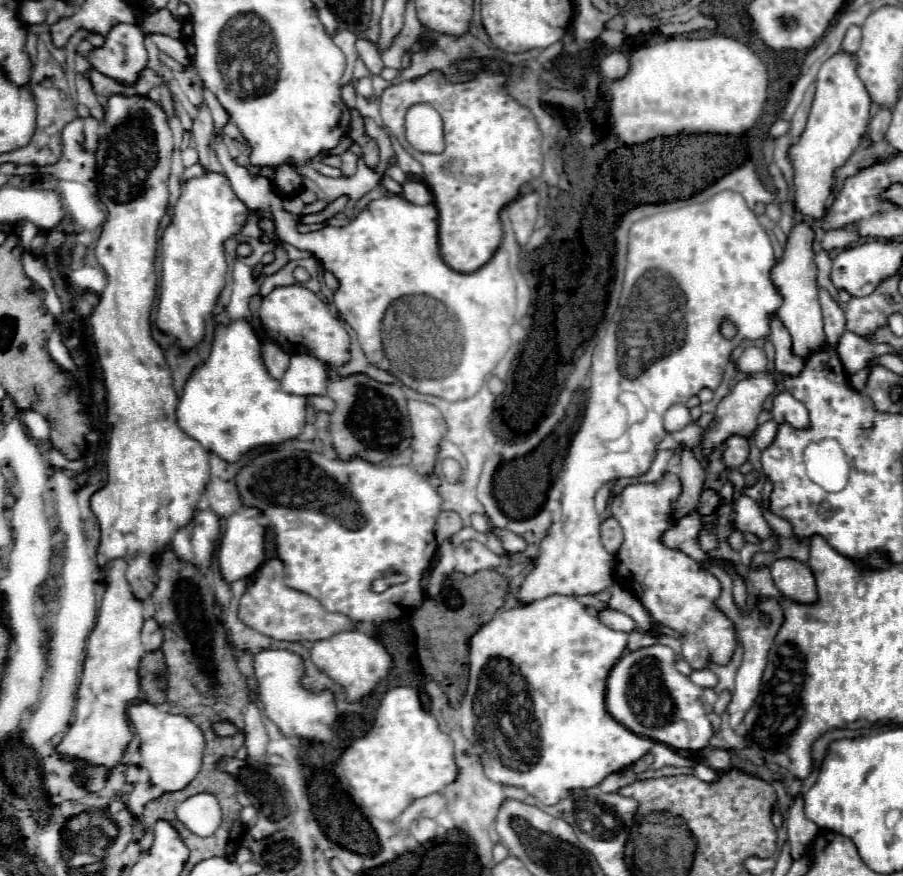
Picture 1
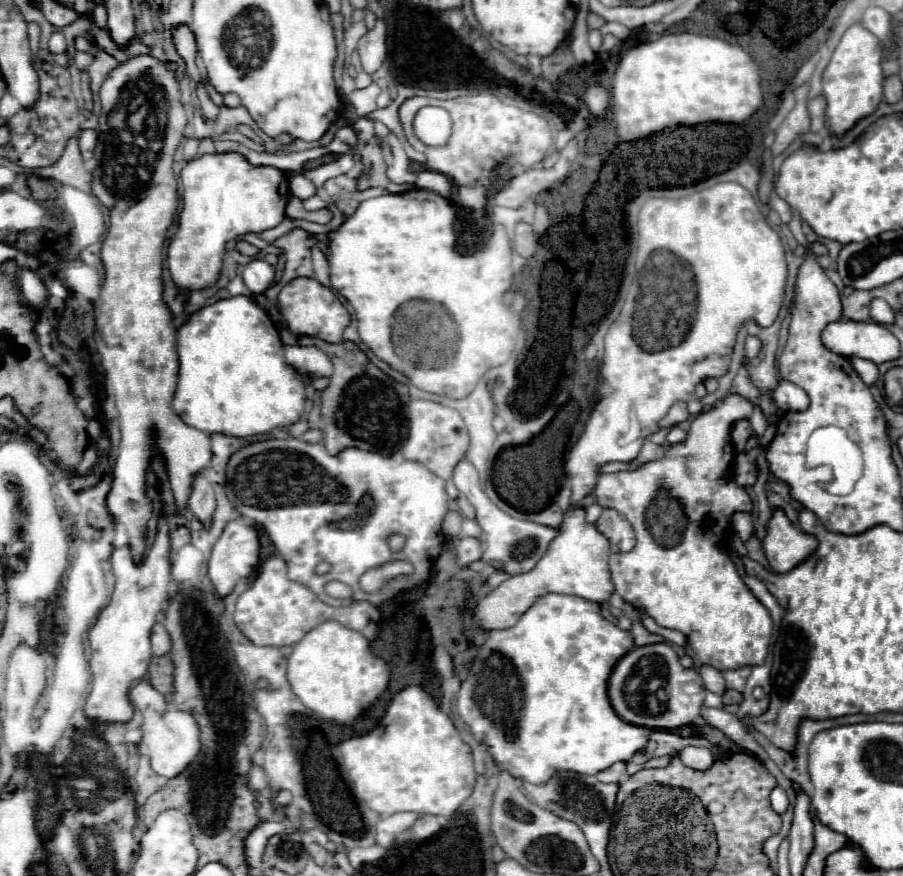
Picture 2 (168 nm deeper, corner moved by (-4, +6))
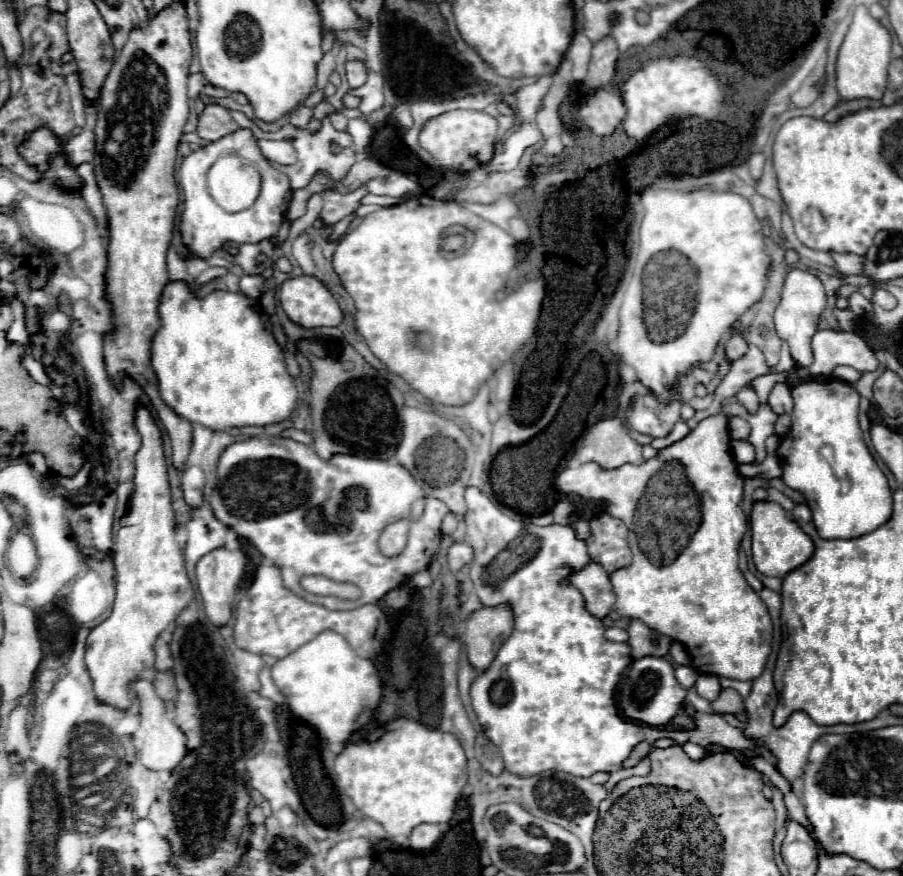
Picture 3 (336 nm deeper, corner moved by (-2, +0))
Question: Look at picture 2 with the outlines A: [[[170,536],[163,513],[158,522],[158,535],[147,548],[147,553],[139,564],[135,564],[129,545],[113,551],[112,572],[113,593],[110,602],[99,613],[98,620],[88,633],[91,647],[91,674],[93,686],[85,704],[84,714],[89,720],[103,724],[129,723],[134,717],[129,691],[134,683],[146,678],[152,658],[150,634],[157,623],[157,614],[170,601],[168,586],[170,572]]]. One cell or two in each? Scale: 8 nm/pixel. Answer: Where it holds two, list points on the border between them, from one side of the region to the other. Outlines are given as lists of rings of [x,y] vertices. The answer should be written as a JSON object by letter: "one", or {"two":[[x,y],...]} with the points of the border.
{"A":"one"}

